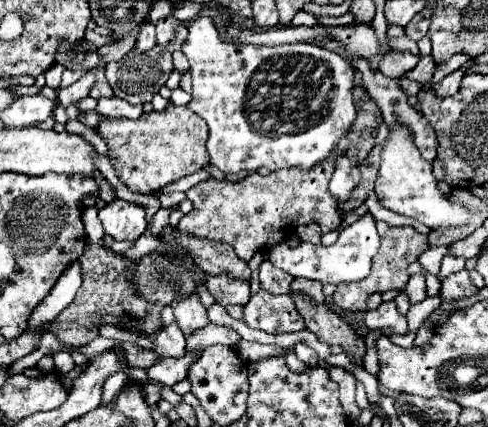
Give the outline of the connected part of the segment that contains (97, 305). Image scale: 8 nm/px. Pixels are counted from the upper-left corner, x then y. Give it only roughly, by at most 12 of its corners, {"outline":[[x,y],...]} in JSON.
{"outline":[[87,241],[83,283],[43,333],[87,345],[101,319],[151,337],[161,303],[133,283],[135,261]]}

